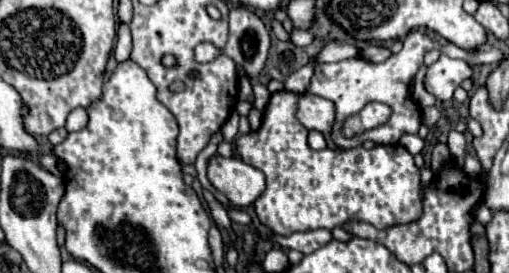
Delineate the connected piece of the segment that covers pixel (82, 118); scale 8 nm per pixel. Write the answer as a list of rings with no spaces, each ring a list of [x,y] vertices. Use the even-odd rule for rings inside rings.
[[[75,108],[75,110],[69,114],[65,128],[67,128],[67,132],[77,132],[77,130],[83,130],[83,128],[87,126],[87,122],[89,122],[87,110],[85,110],[85,108]]]

